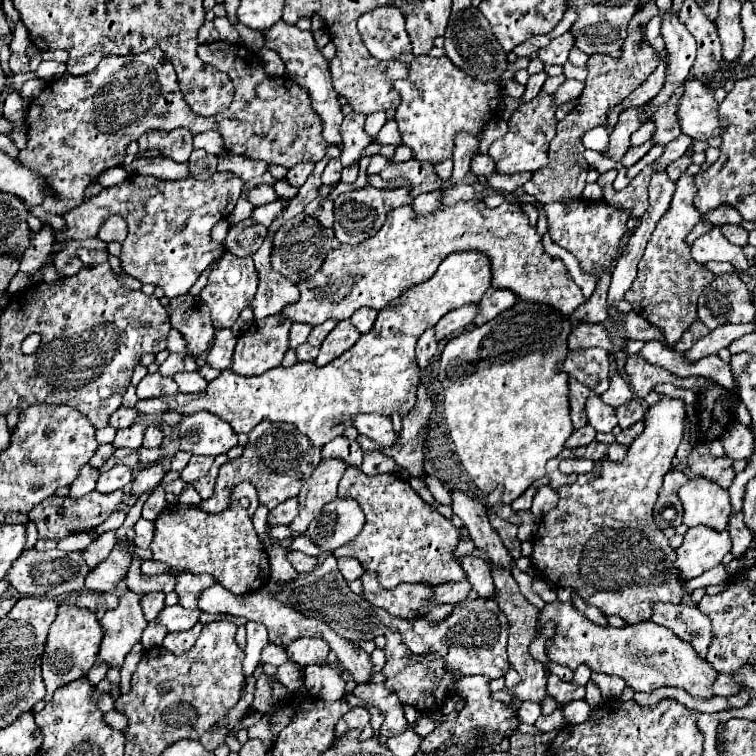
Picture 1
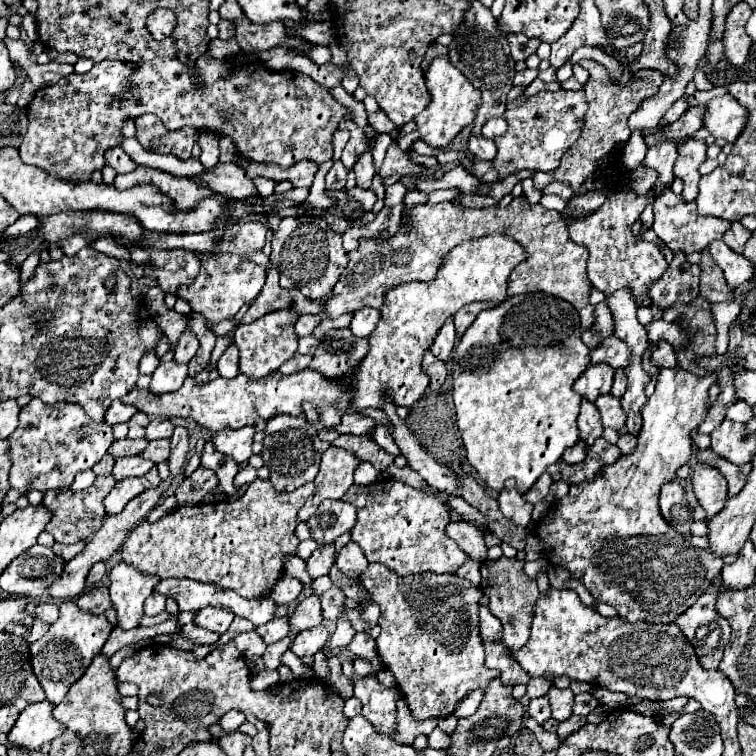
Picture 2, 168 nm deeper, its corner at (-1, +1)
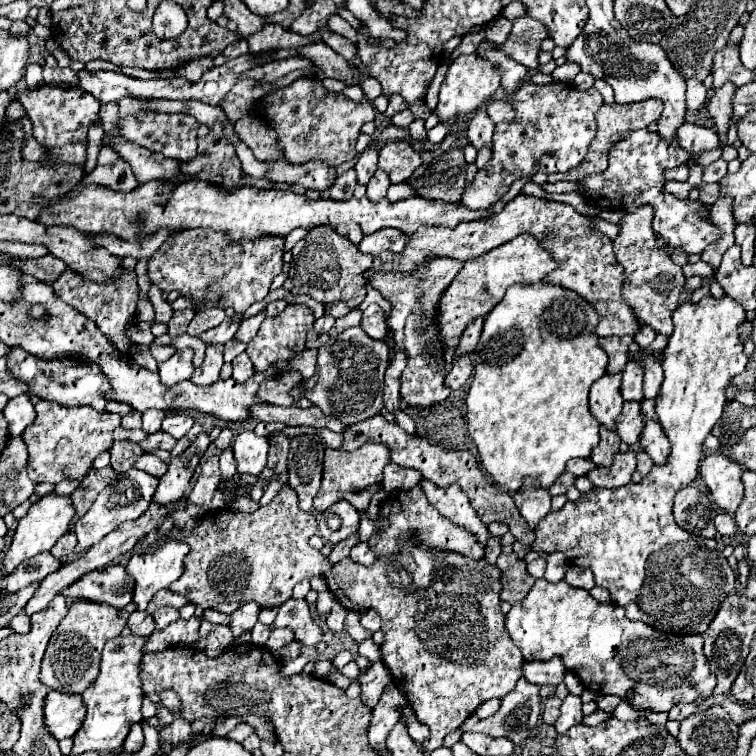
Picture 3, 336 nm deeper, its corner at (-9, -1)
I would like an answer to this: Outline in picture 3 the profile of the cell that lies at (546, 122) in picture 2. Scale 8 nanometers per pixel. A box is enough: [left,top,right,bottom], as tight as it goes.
[462,80,602,210]

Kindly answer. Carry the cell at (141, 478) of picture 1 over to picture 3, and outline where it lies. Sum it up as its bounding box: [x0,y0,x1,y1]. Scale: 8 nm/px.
[74,468,158,552]

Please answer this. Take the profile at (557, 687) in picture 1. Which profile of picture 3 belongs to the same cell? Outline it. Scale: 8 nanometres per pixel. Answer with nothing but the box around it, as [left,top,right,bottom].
[554,694,582,734]

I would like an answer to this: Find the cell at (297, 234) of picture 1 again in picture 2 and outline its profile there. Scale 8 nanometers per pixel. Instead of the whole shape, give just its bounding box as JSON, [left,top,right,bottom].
[272,218,348,298]

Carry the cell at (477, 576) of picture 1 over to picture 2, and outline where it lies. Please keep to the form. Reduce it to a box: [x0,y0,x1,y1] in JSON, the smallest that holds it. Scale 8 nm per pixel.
[446,522,488,562]

